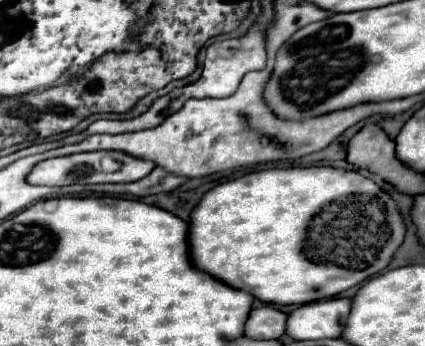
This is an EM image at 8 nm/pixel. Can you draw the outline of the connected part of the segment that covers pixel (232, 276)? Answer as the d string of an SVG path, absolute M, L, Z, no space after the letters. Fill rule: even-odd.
M308 166L308 168L268 168L268 170L258 170L258 172L250 172L244 174L236 180L218 184L216 188L212 188L210 192L204 194L204 198L200 200L200 204L192 210L192 220L190 220L190 254L194 260L194 266L198 266L200 270L206 270L208 274L212 274L214 278L226 282L232 288L238 290L246 290L250 292L254 298L262 300L262 302L272 302L272 304L308 304L308 302L316 302L316 300L324 300L324 298L332 298L364 280L368 280L370 276L382 272L394 252L398 250L398 246L404 242L406 236L406 224L404 218L398 210L398 204L368 176L364 176L362 172L354 172L354 170L344 170L344 168L332 168L332 166Z

